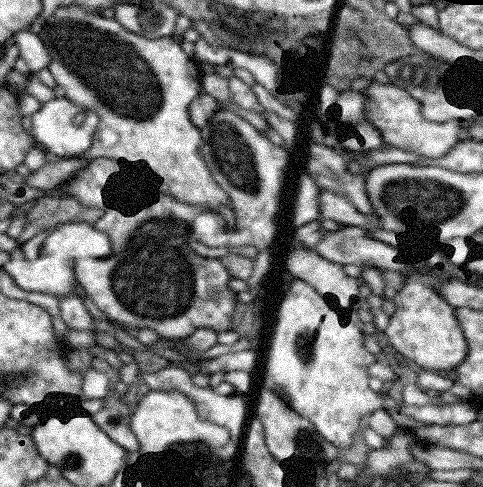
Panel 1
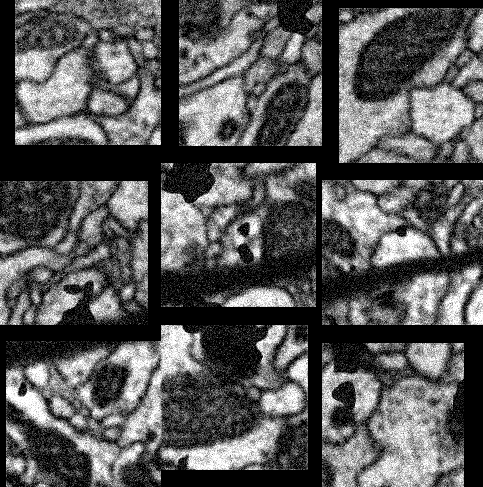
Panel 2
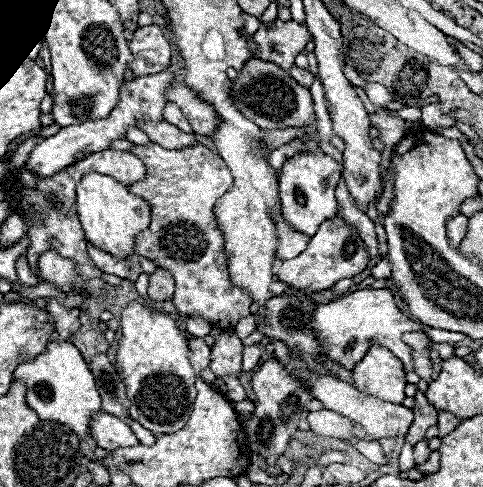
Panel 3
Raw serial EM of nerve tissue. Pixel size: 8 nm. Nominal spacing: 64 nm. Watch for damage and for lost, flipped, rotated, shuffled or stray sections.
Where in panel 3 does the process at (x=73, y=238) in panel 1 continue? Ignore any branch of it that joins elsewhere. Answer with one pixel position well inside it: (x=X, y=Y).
(x=109, y=214)

